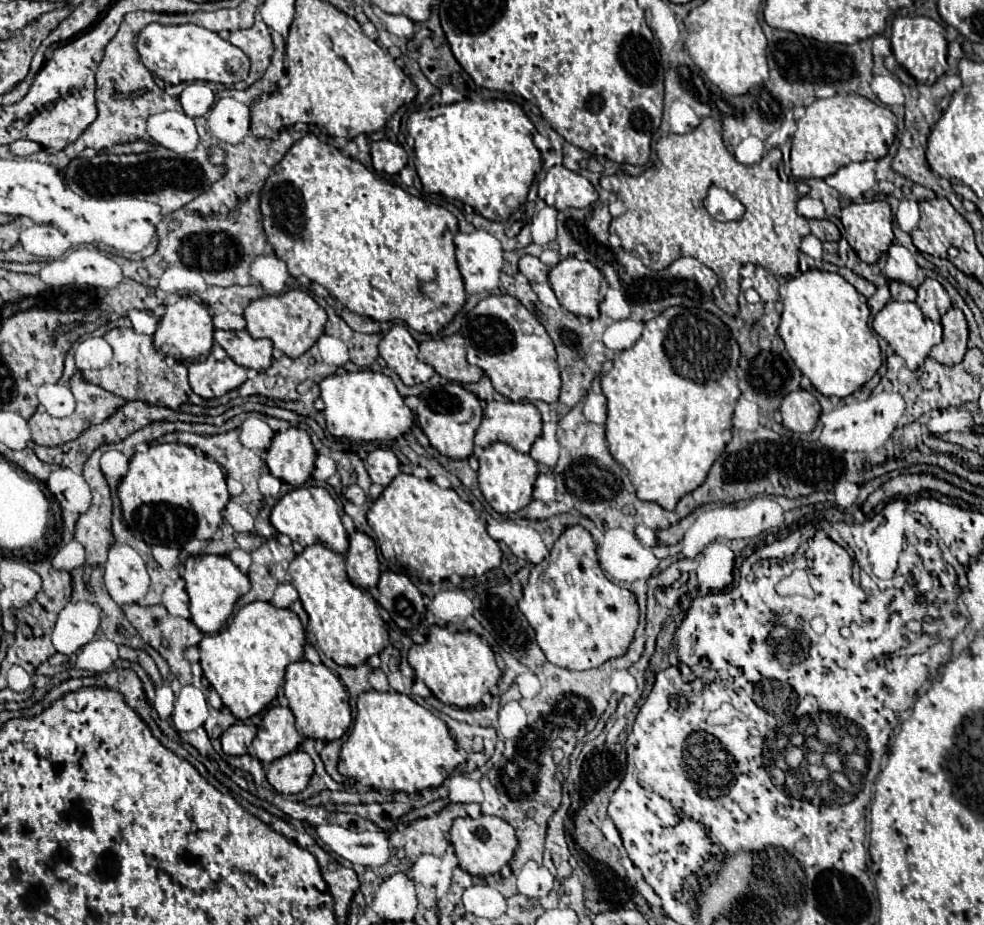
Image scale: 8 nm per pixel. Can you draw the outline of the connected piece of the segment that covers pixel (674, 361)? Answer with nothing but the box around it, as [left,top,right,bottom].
[600,306,740,510]

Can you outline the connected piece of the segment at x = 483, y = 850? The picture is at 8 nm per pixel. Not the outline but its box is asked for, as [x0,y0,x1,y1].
[450,814,518,878]

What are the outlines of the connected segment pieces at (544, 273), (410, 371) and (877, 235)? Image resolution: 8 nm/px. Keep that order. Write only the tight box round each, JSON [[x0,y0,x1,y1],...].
[[518,256,548,282],[380,324,434,386],[840,200,894,264]]

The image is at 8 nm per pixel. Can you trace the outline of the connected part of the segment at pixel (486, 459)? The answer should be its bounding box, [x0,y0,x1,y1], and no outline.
[478,442,538,514]

